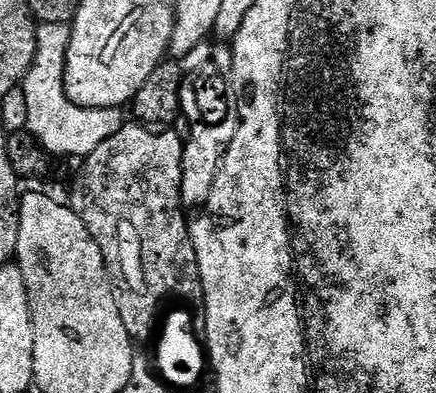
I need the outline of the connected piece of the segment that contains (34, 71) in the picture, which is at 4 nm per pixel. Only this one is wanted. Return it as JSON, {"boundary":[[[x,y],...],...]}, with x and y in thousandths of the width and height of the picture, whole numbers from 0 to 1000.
{"boundary":[[[92,59],[83,69],[83,148],[73,153],[69,181],[55,193],[50,224],[60,242],[60,282],[64,285],[62,336],[76,338],[92,356],[92,372],[112,392],[149,389],[156,399],[190,405],[252,344],[275,331],[287,305],[282,275],[200,277],[172,267],[147,229],[147,163],[151,130],[165,87],[163,61]]]}

